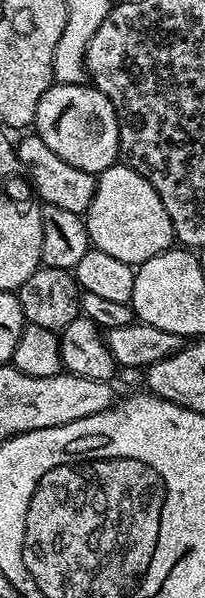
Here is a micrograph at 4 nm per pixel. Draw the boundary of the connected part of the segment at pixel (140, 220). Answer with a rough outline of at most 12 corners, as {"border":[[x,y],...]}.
{"border":[[122,162],[98,173],[90,247],[132,266],[176,243],[157,190]]}

